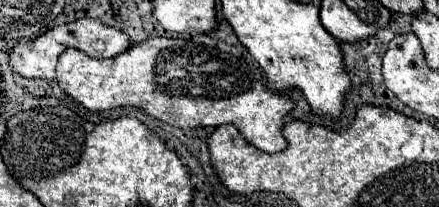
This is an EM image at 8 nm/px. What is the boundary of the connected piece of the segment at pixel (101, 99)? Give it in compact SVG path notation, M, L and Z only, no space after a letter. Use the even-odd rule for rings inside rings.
M235 36L225 50L191 40L151 38L109 60L93 60L81 50L69 48L59 56L57 82L65 94L93 112L135 106L183 130L233 124L251 146L267 154L287 146L281 128L293 102L267 88L263 70Z

